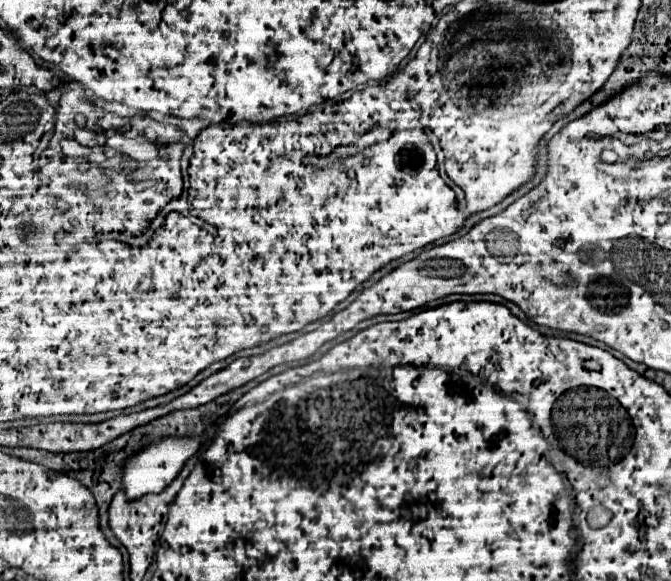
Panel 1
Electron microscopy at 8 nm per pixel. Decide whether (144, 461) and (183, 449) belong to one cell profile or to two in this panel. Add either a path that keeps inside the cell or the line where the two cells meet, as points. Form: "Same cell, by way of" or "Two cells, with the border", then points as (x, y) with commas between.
Same cell, by way of (164, 455)

